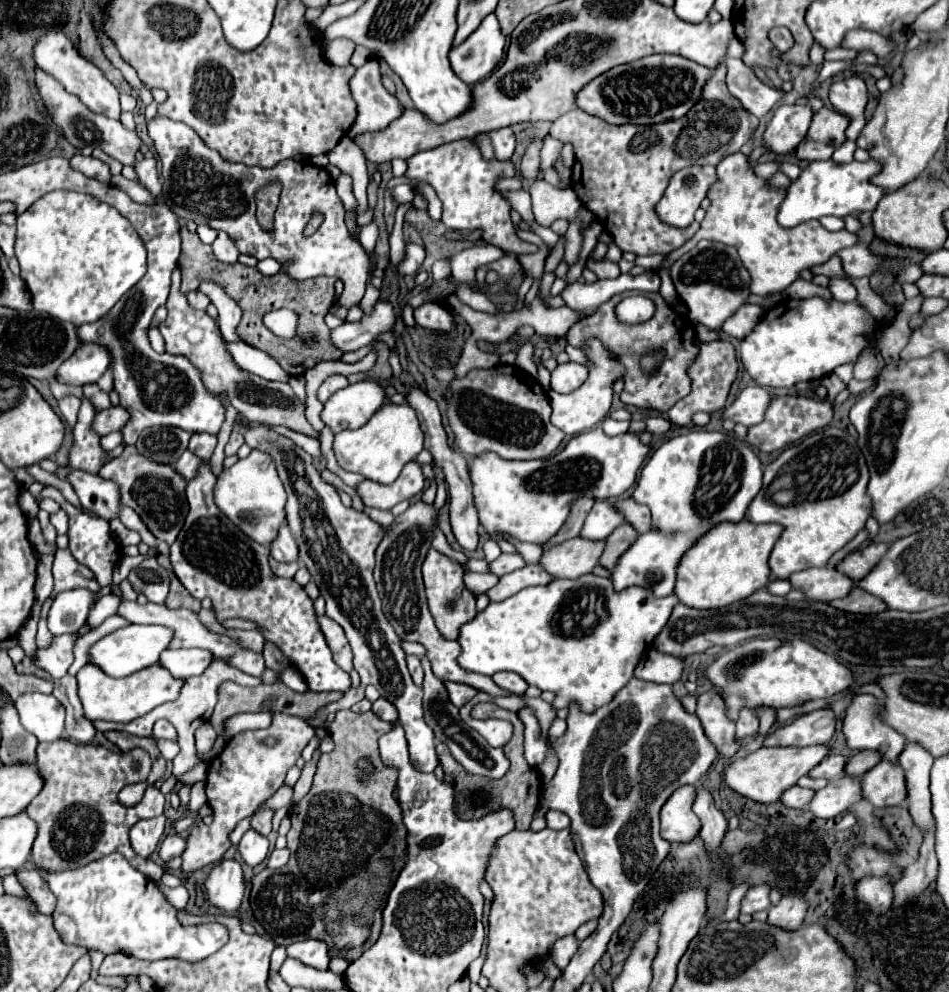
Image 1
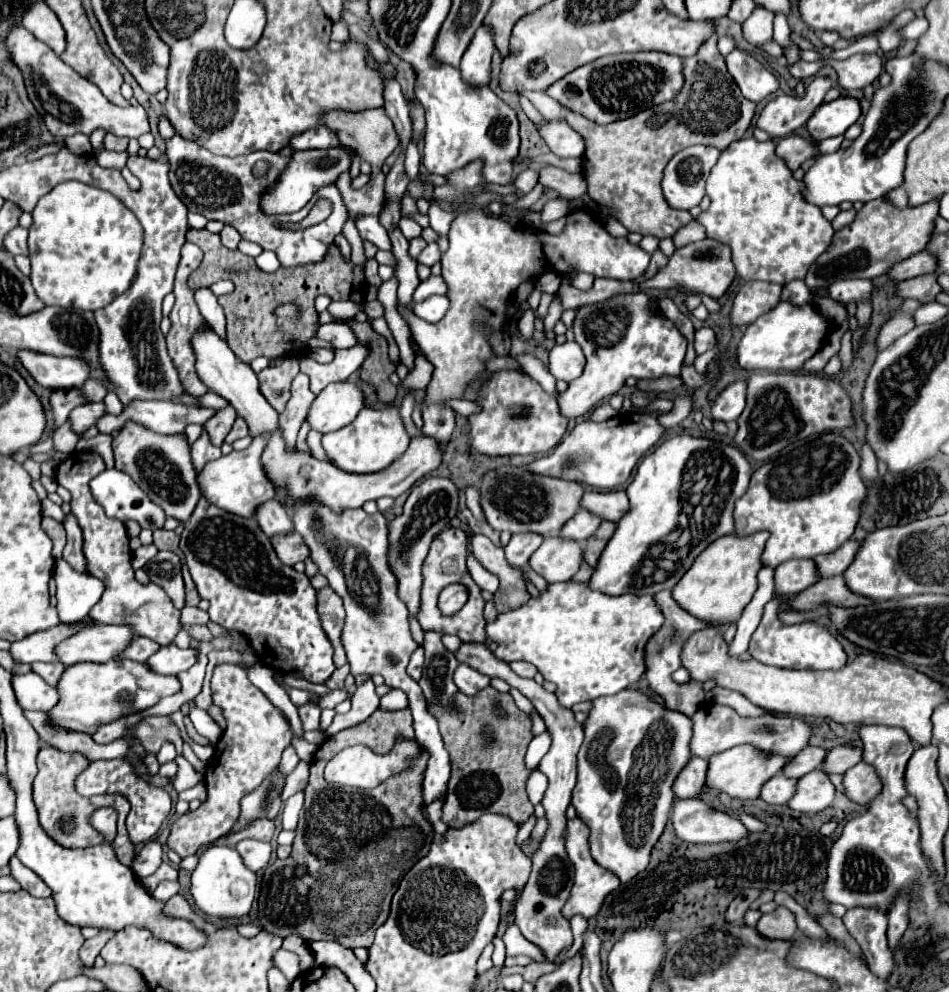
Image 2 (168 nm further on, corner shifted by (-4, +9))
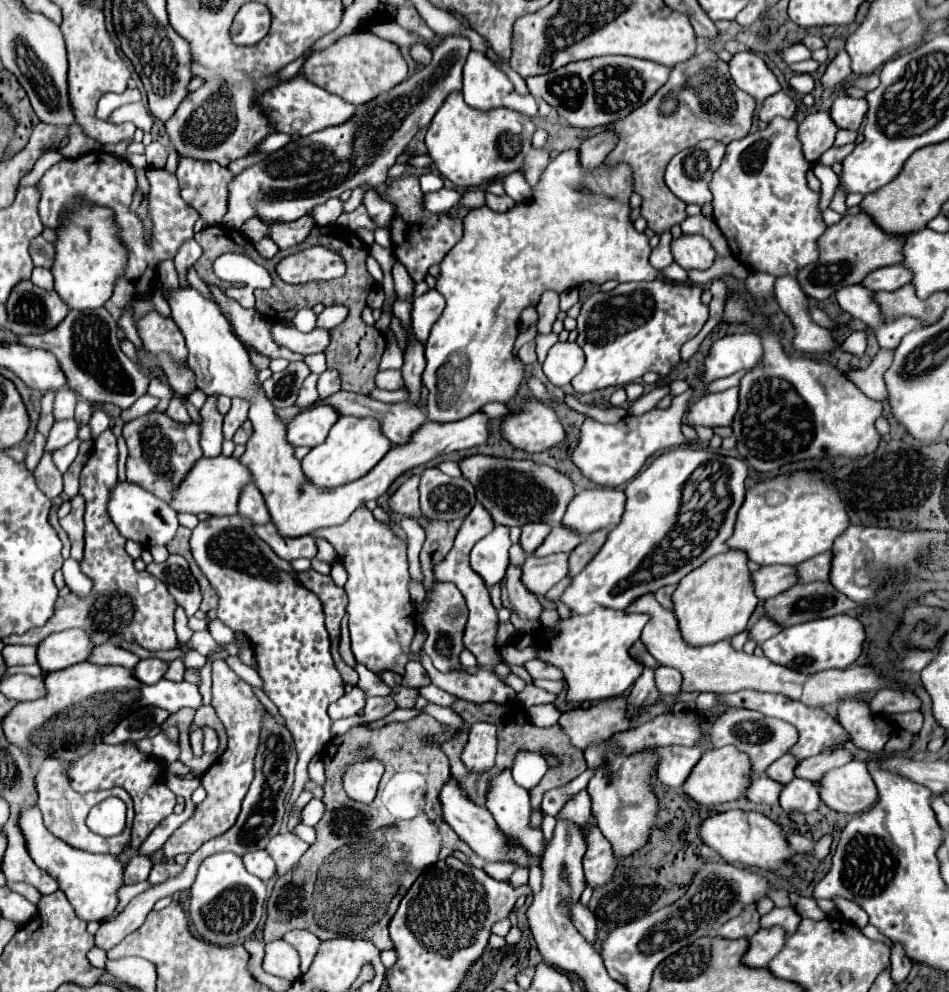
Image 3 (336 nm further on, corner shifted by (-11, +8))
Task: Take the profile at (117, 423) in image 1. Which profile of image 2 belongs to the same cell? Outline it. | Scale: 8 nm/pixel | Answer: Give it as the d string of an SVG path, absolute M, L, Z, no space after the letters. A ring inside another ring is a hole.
M91 402L91 404L83 404L79 408L75 408L69 416L71 420L71 428L73 432L79 432L83 434L87 428L95 426L99 418L103 418L107 412L105 412L105 404L103 402Z

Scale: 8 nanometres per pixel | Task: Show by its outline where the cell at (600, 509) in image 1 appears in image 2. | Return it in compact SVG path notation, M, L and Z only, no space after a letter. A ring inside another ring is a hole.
M579 510L575 514L575 518L571 518L559 532L561 538L571 538L577 542L587 540L591 534L595 534L595 530L599 528L599 524L603 522L603 518L595 518L595 514L587 514L587 510Z

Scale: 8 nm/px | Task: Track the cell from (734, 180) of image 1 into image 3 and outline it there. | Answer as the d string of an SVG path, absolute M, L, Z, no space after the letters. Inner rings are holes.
M772 119L766 129L748 133L728 145L722 165L714 173L710 191L714 195L714 221L728 241L732 255L750 271L766 271L770 275L796 275L800 267L818 259L818 237L826 231L822 215L818 211L820 195L810 191L806 185L806 173L810 163L802 153L802 145L796 135L798 123L794 119Z

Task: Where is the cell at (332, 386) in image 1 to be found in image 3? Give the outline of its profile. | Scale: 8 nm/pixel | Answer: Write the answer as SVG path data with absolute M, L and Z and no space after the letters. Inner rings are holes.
M326 369L326 371L320 373L320 377L318 377L318 395L324 399L324 397L330 397L334 391L340 391L338 371Z

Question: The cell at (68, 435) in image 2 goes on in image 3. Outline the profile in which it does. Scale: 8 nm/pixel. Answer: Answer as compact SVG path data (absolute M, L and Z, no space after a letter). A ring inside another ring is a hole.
M48 453L42 455L40 463L38 463L36 469L34 469L34 477L36 477L36 483L38 483L40 491L42 491L46 497L54 499L56 495L62 493L62 475L60 475L60 471L54 467L54 463L52 463L52 453L50 453L50 455L48 455Z

